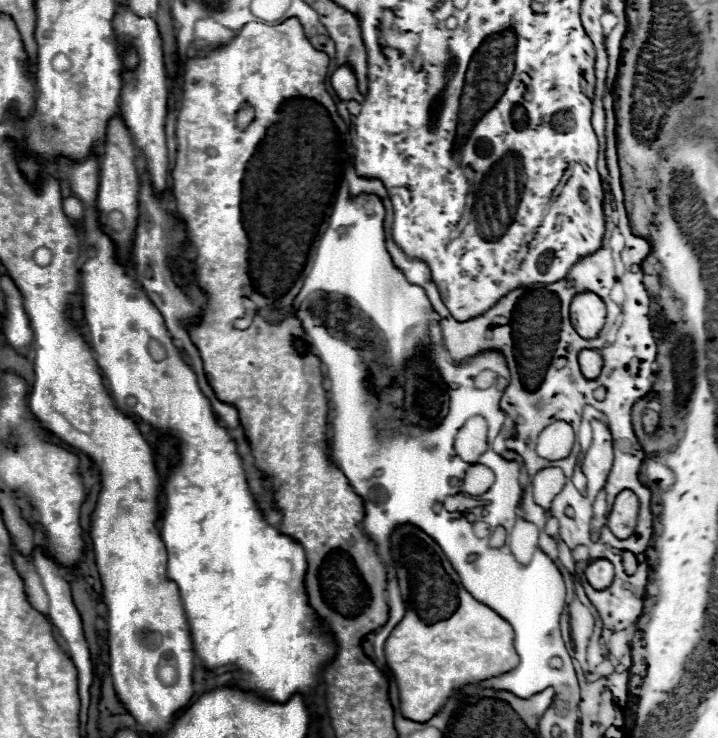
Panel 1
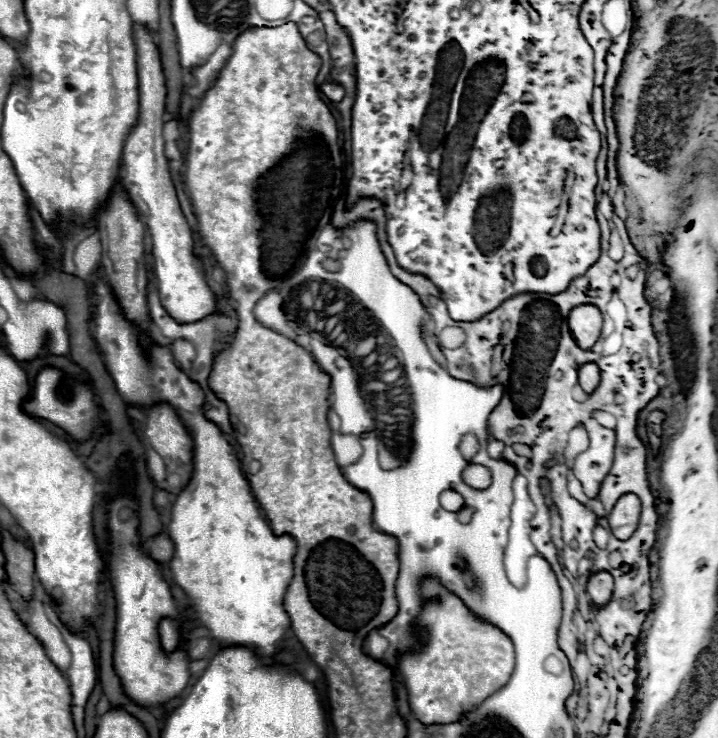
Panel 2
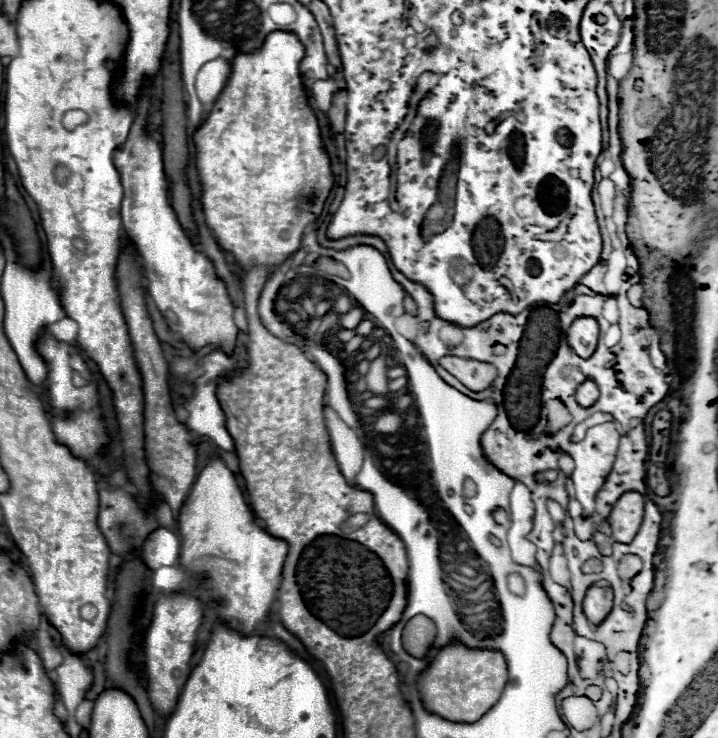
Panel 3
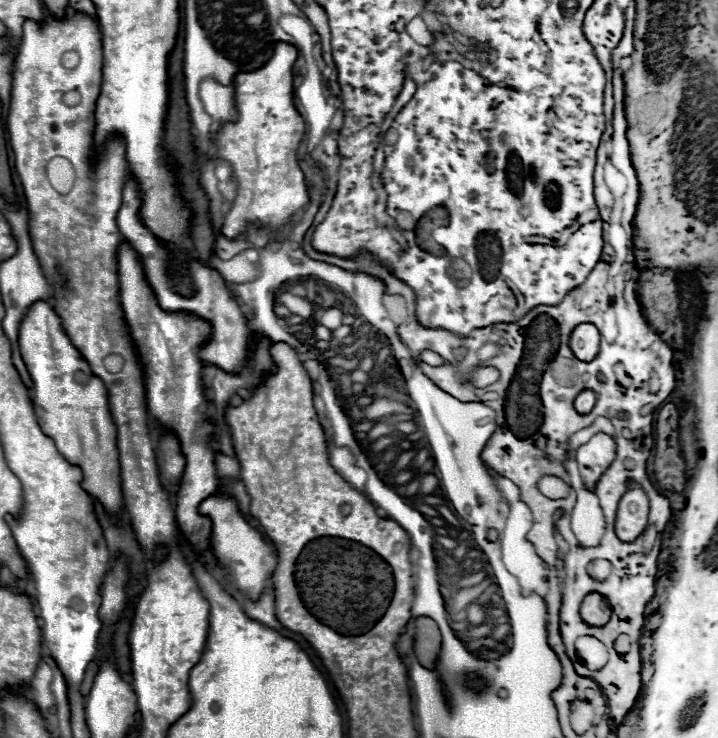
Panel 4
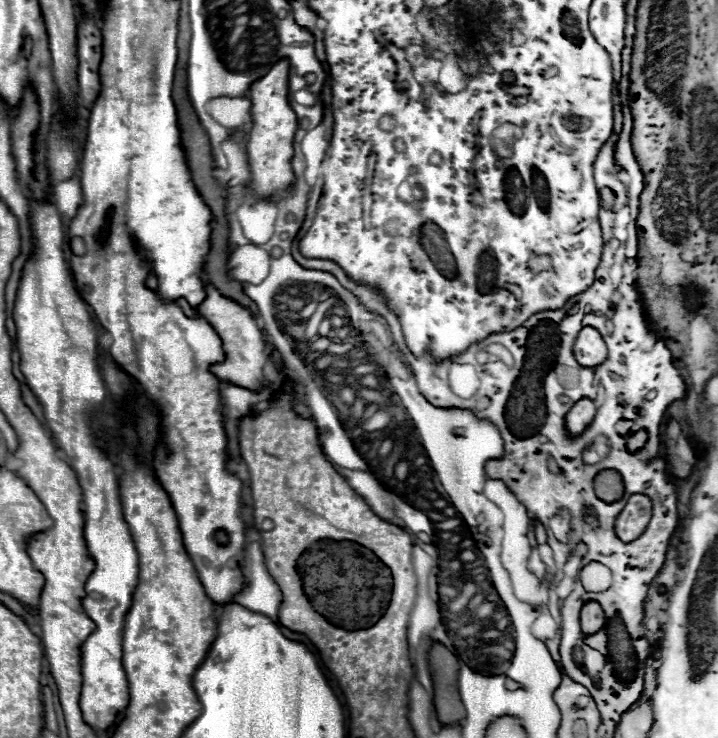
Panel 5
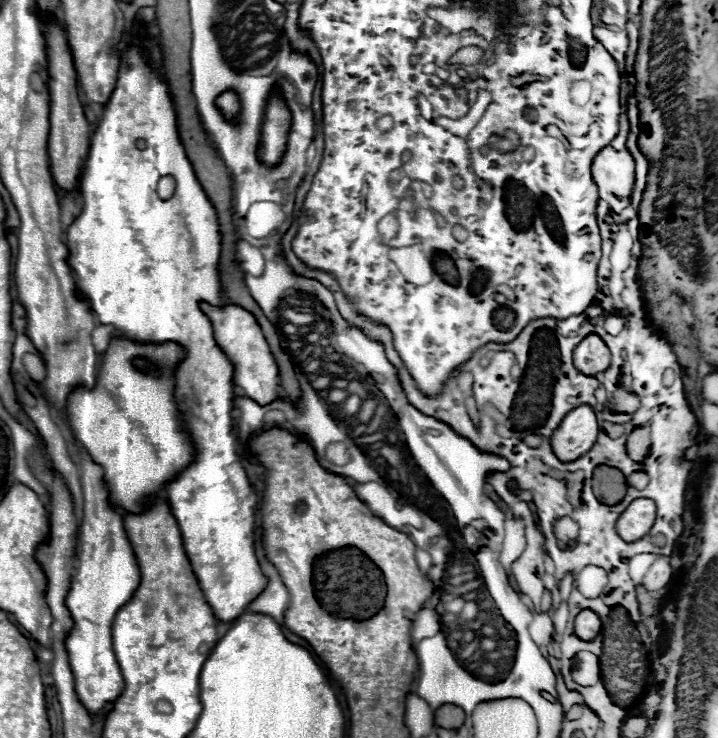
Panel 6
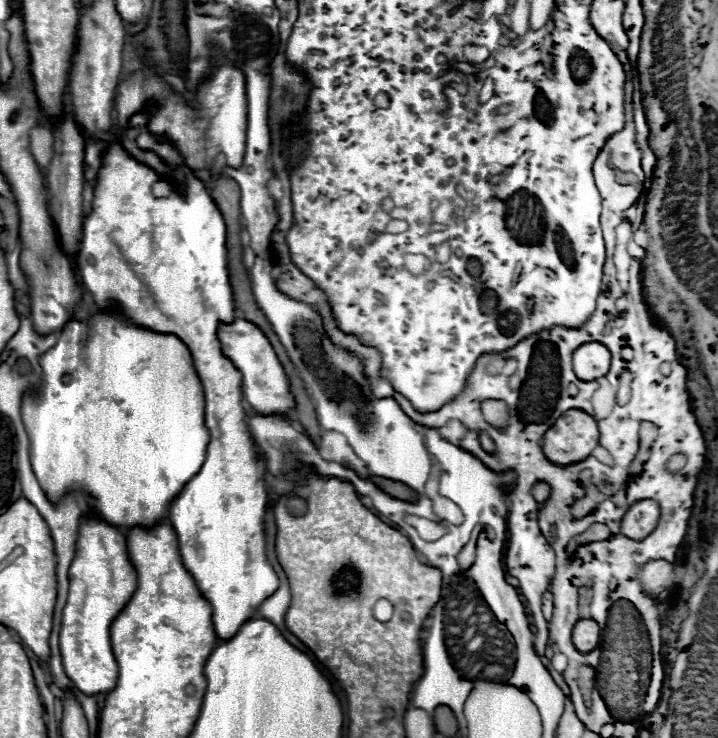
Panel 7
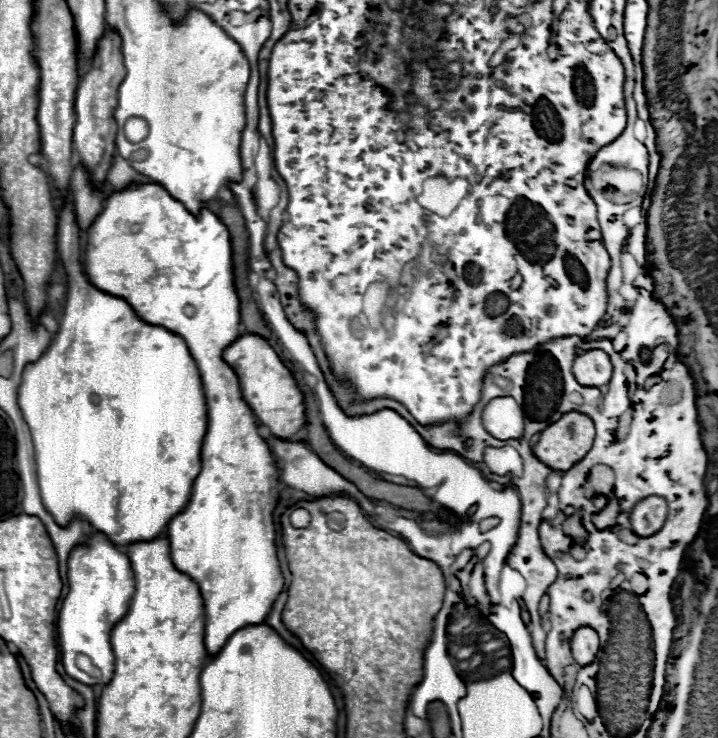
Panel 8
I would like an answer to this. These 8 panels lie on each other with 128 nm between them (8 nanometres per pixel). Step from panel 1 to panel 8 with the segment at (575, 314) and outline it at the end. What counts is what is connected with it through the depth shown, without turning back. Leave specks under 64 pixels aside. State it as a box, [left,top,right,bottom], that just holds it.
[572,350,612,386]

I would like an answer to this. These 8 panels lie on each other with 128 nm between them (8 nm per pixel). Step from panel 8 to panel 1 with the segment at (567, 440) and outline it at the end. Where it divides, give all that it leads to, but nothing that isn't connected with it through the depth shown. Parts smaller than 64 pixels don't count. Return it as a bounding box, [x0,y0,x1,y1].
[578,350,602,380]

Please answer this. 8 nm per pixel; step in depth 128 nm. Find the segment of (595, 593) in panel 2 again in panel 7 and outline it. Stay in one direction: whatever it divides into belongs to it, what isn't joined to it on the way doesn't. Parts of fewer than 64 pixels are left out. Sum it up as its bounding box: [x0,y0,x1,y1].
[572,618,600,652]

